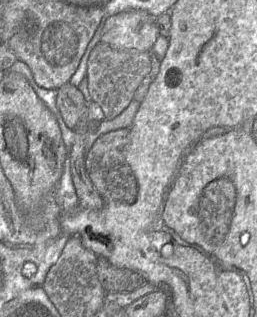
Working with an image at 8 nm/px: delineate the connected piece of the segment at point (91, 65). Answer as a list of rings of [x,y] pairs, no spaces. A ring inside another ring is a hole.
[[[99,42],[92,51],[87,64],[89,93],[93,102],[99,104],[108,119],[121,114],[134,99],[142,80],[151,70],[151,53],[137,50],[117,50]]]

